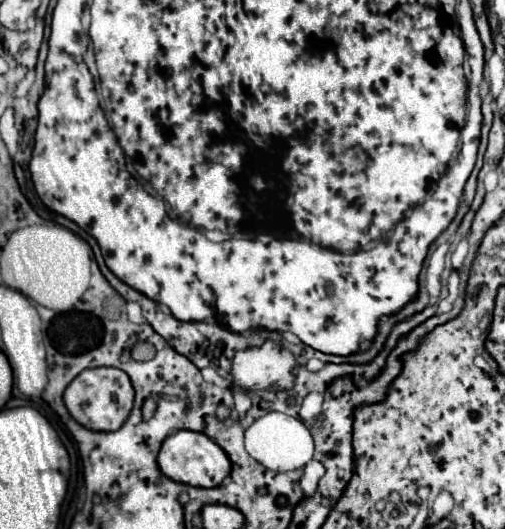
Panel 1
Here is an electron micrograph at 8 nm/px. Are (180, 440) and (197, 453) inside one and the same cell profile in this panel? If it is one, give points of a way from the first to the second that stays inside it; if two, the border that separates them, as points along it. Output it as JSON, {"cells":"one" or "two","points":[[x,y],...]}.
{"cells":"one","points":[[190,447]]}

